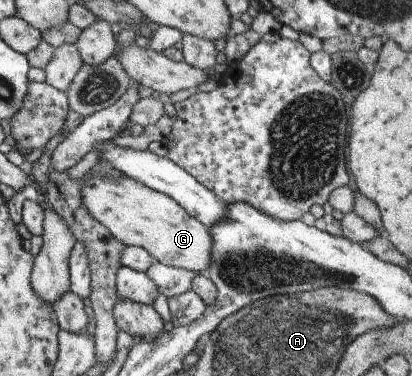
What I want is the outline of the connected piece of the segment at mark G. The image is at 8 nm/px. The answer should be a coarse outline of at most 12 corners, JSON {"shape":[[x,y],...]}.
{"shape":[[120,174],[80,186],[87,212],[124,246],[204,274],[207,227]]}

